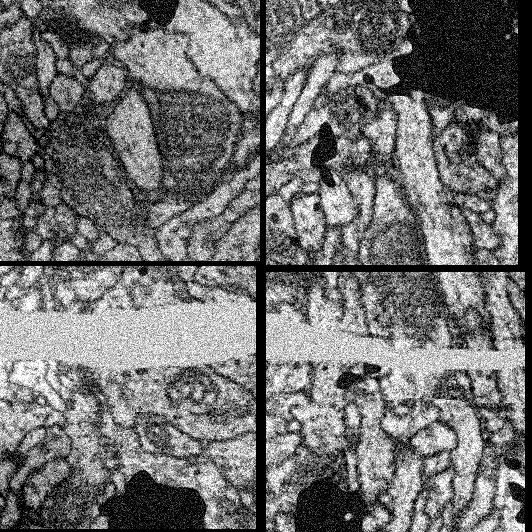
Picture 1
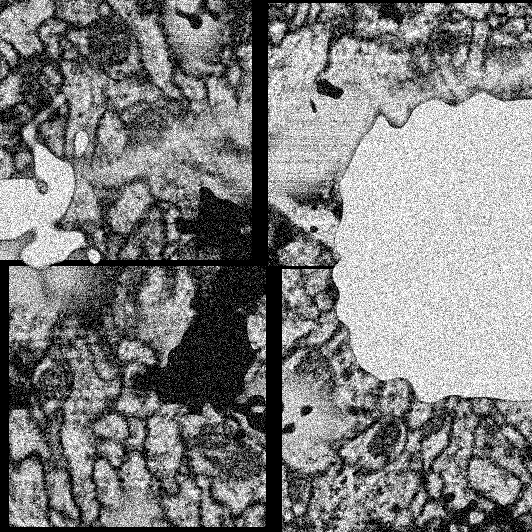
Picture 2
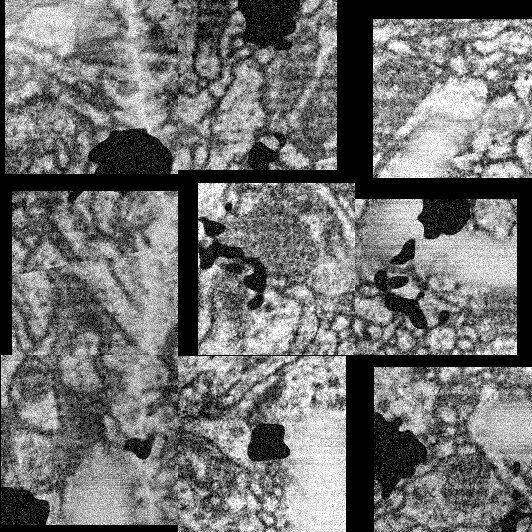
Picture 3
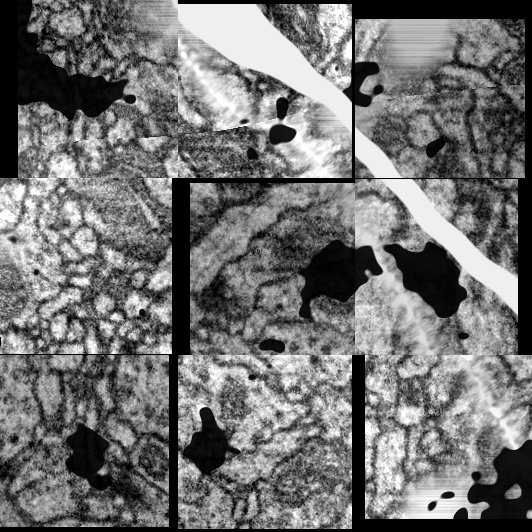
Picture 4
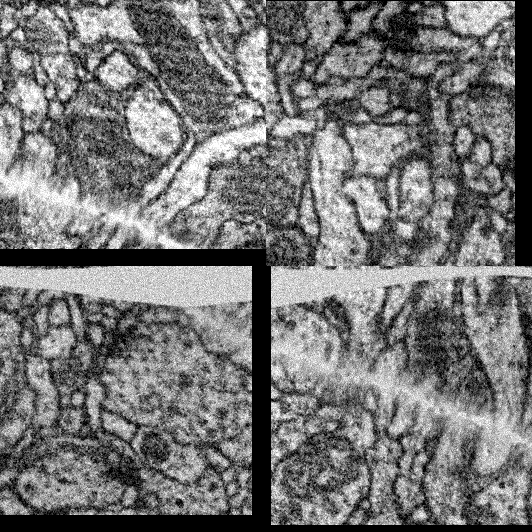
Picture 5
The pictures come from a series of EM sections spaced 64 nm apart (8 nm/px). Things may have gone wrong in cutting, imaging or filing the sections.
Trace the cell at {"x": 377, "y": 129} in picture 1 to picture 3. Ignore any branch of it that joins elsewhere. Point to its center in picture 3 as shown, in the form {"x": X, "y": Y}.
{"x": 156, "y": 109}

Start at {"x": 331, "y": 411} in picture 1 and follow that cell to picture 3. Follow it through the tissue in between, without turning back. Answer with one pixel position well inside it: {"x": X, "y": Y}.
{"x": 208, "y": 495}

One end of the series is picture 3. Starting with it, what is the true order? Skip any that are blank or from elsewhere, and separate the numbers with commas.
3, 5, 4, 2, 1

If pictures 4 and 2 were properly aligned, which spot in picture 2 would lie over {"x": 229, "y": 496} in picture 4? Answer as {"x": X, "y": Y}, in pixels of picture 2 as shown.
{"x": 314, "y": 481}

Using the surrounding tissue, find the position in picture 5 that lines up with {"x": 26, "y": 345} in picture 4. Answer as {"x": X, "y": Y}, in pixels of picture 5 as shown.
{"x": 10, "y": 334}

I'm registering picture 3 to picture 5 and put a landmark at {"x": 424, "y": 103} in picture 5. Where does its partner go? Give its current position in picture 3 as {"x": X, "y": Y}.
{"x": 98, "y": 112}

